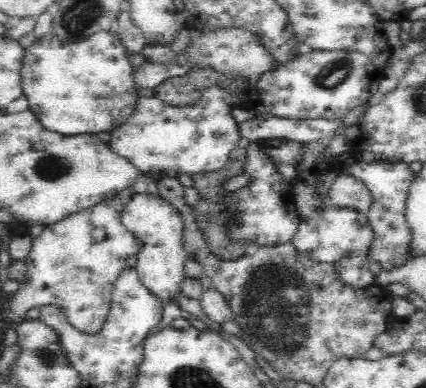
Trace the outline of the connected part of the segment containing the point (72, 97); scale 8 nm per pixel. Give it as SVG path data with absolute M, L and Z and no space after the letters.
M100 31L88 36L88 39L80 40L79 43L74 44L62 43L53 34L44 37L44 39L38 40L32 47L24 51L24 65L22 65L20 76L22 76L23 93L28 98L29 110L40 120L44 128L54 130L62 135L96 134L100 133L100 131L109 132L111 129L118 127L120 123L124 123L124 119L128 119L128 115L135 111L135 99L138 98L138 93L136 93L136 88L134 88L133 67L125 54L125 46L122 45L119 33Z

